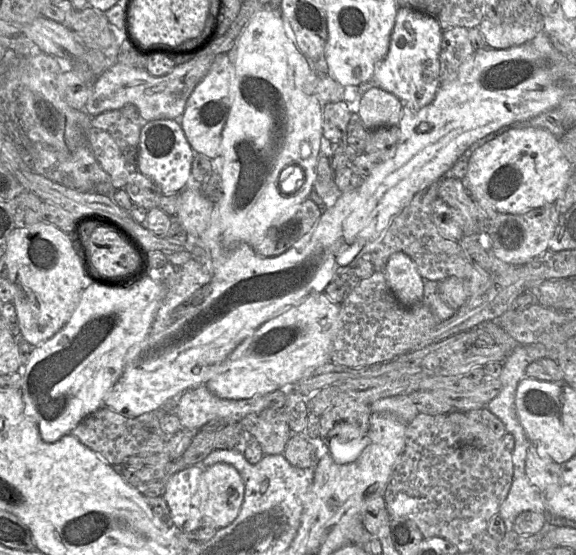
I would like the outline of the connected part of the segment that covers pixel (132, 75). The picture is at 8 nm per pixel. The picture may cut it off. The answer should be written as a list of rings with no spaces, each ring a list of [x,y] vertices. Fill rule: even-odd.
[[[208,47],[187,62],[176,65],[169,74],[160,77],[151,75],[146,69],[117,62],[95,79],[84,111],[94,117],[107,111],[121,110],[127,104],[133,104],[139,109],[145,121],[178,120],[183,115],[191,93],[210,70],[214,58]]]

